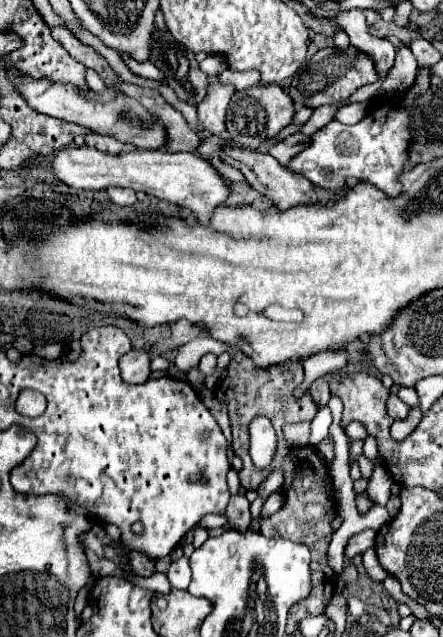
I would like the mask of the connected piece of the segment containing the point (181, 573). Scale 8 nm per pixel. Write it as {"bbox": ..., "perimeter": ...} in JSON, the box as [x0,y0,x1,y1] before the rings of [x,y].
{"bbox":[166,555,192,590],"perimeter":[[[183,555],[181,558],[173,560],[166,575],[172,587],[186,590],[192,577],[189,558]]]}

